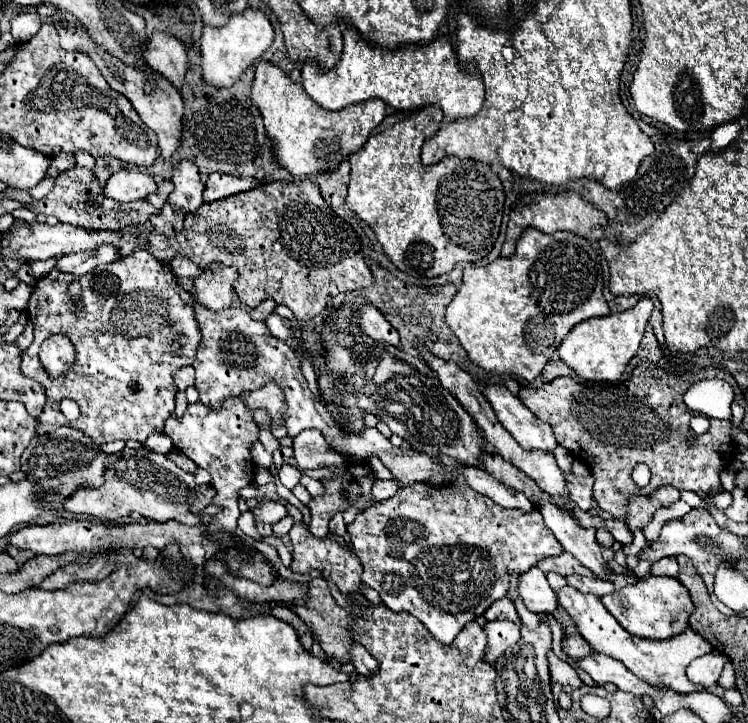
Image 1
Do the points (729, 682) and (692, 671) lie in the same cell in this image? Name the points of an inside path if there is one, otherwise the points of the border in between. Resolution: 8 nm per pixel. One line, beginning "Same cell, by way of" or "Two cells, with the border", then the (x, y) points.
Two cells, with the border (717, 685), (717, 680), (719, 680), (721, 672), (725, 667), (725, 664), (729, 661)

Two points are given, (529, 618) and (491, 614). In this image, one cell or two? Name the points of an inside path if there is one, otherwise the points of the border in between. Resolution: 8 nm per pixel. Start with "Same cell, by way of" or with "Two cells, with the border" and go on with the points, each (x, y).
Two cells, with the border (513, 596), (512, 601), (514, 602), (515, 608), (517, 609), (517, 614), (521, 619), (521, 623)

